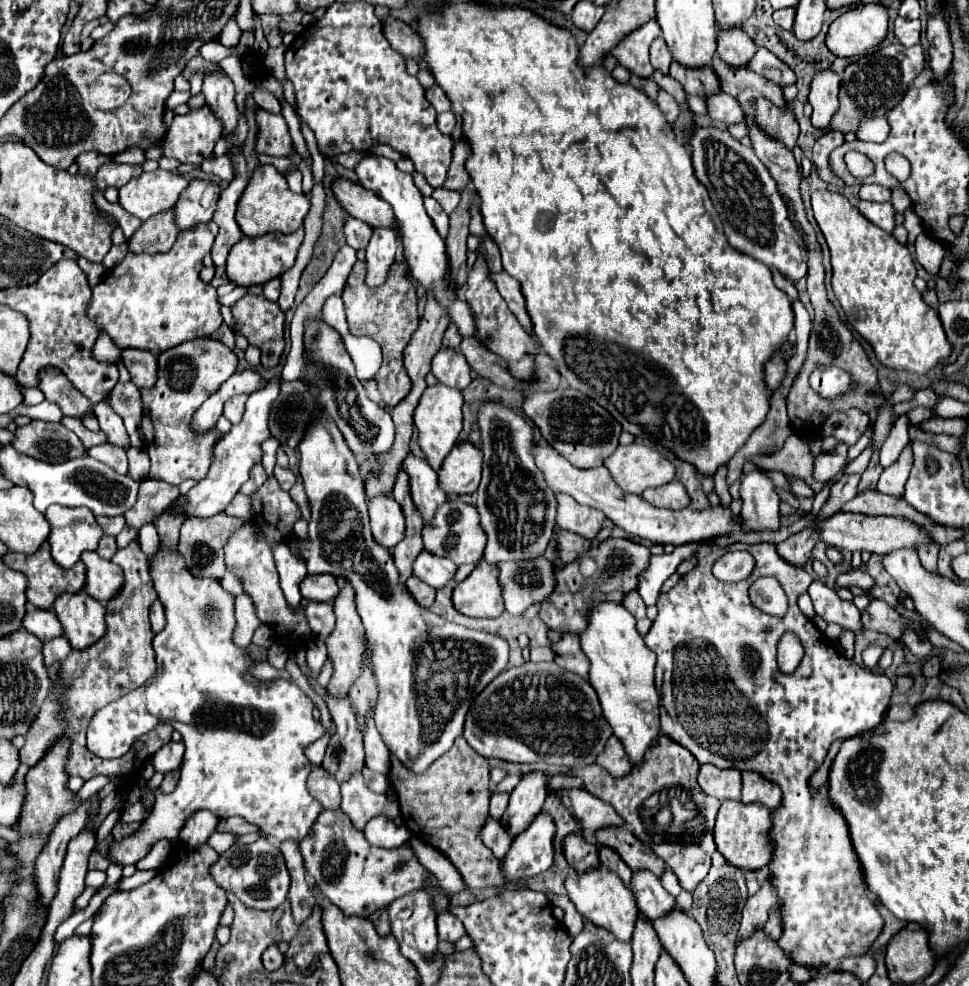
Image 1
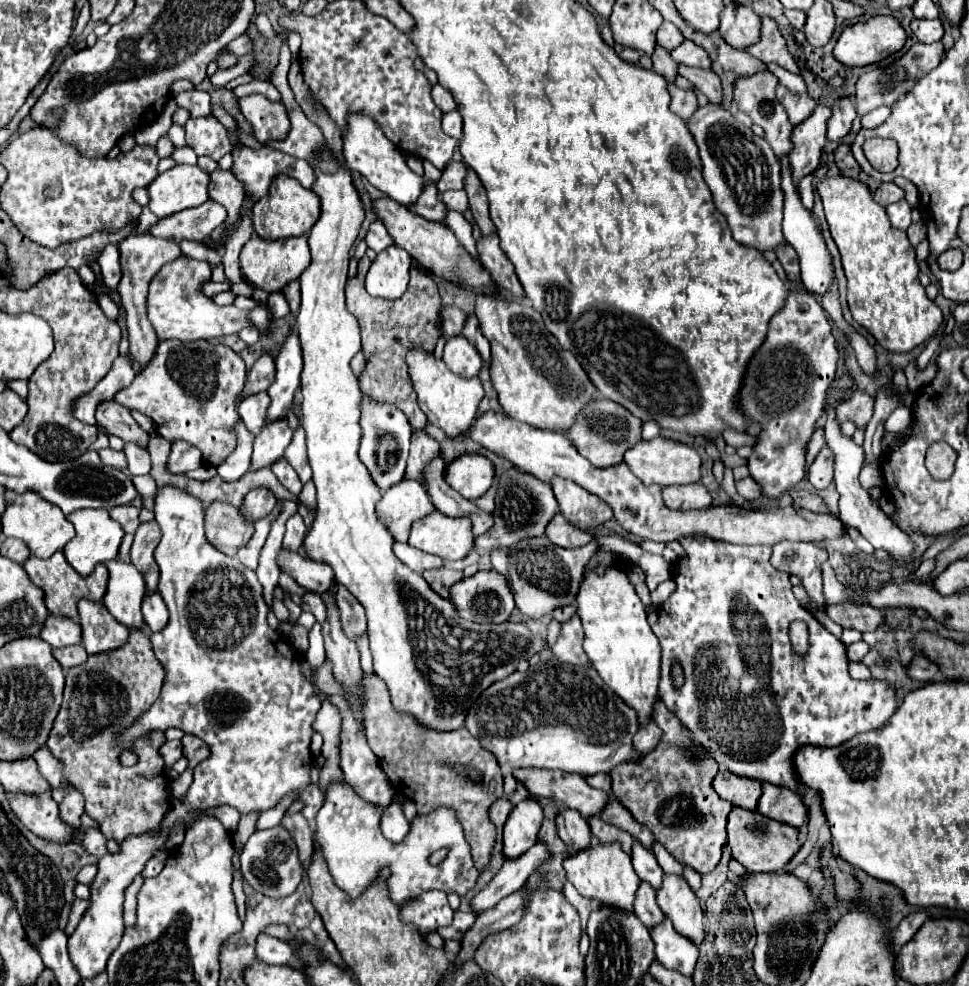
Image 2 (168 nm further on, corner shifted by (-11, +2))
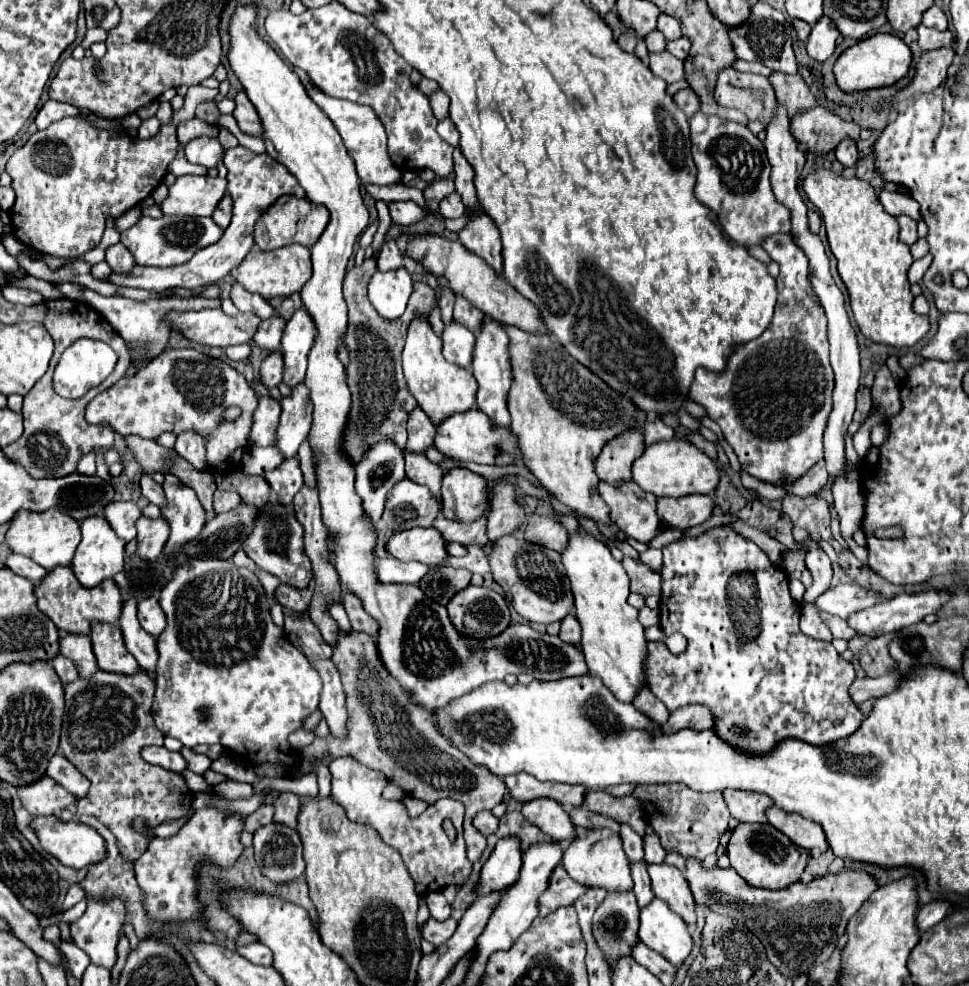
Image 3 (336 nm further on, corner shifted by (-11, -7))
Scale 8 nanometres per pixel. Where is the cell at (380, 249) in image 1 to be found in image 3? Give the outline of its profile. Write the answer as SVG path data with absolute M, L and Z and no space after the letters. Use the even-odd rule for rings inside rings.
M405 269L399 271L377 271L369 281L369 301L383 319L399 319L407 307L413 291L411 275Z

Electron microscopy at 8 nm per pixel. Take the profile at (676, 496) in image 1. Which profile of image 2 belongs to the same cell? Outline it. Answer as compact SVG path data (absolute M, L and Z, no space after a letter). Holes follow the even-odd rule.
M701 482L663 488L663 500L673 510L705 510L711 506L711 496Z

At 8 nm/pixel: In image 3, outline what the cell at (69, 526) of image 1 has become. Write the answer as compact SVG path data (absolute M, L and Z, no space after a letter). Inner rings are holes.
M87 517L81 521L81 533L83 539L77 547L77 553L73 557L73 573L79 579L83 587L95 587L101 581L113 577L115 573L123 571L125 565L125 541L115 535L111 525L107 525L107 519L103 517Z

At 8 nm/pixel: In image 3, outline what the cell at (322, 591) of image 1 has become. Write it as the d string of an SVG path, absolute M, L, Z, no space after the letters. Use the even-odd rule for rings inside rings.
M277 499L267 501L263 507L259 507L259 513L253 523L253 531L243 543L243 551L249 559L257 563L259 569L275 575L279 581L293 585L293 587L307 587L313 579L311 561L303 551L303 527L297 521L291 507L281 505Z

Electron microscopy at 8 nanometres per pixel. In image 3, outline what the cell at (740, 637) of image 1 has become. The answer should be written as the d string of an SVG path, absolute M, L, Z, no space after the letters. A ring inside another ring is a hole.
M721 525L711 527L695 539L685 537L669 543L663 549L661 579L661 631L665 635L677 631L689 641L687 649L679 655L673 655L665 643L647 643L647 687L669 711L691 703L705 703L715 713L717 733L727 743L751 753L767 753L777 741L787 737L827 745L855 733L865 715L847 693L855 679L853 665L845 661L831 643L801 633L801 607L789 595L785 571L775 567L753 541L747 541L729 525Z

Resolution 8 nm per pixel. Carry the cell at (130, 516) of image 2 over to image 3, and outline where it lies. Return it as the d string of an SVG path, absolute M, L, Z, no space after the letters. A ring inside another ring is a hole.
M111 501L103 515L121 539L131 541L137 535L135 521L141 517L141 511L133 501Z

